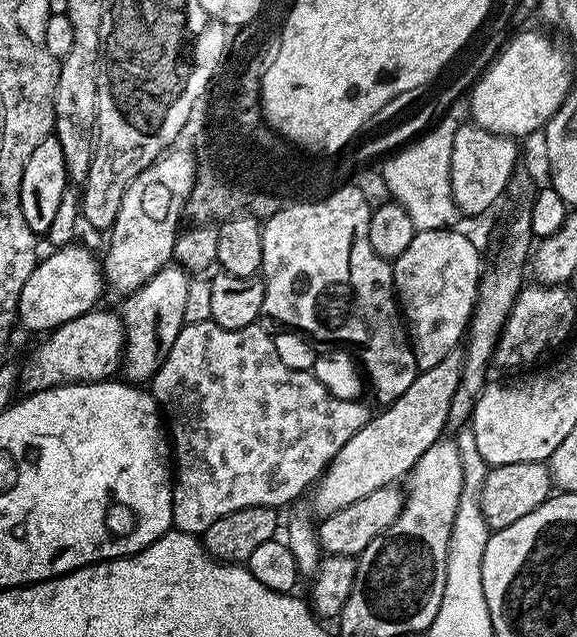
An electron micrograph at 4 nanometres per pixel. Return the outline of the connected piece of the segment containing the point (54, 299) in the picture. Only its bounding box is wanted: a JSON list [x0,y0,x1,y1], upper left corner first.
[16,244,106,335]

